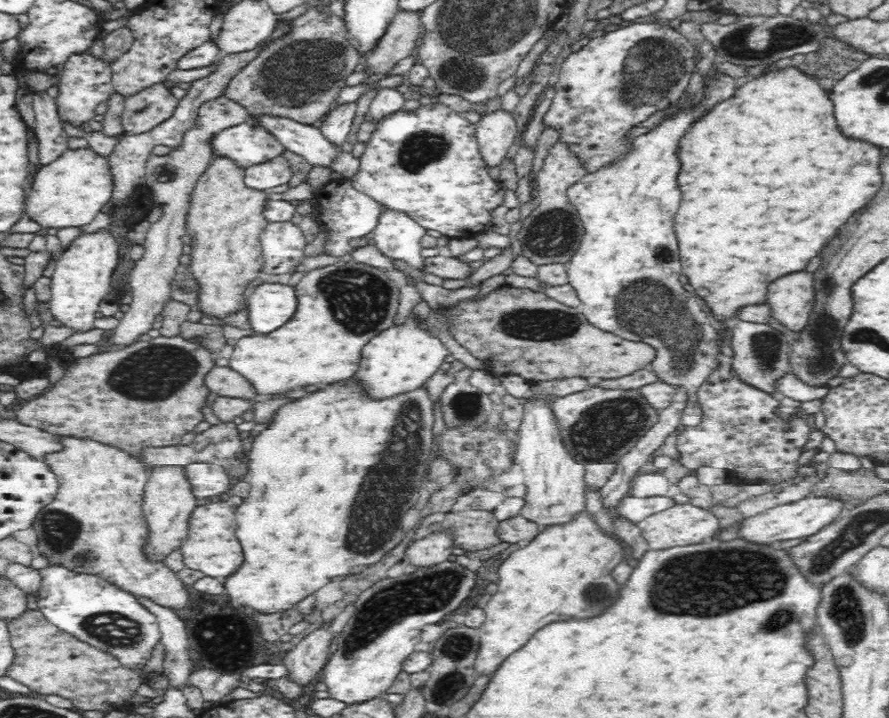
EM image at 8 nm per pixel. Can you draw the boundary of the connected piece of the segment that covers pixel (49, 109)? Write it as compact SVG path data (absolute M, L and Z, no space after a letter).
M46 91L32 92L35 112L35 133L39 143L38 158L46 166L54 162L68 148L69 136L58 116L56 100Z

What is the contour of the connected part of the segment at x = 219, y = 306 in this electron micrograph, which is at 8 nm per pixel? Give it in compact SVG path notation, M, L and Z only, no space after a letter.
M215 155L201 180L198 181L187 221L188 235L192 238L190 247L187 248L187 252L192 257L188 267L200 284L198 308L204 315L214 318L216 322L228 314L238 312L242 304L246 304L247 308L247 299L244 300L243 297L245 286L261 276L263 265L261 234L269 224L265 218L268 202L266 192L245 186L245 168L226 156Z

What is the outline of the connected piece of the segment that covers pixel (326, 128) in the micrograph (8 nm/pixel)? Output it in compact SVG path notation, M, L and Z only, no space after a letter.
M357 101L339 104L327 113L319 126L326 138L338 145L344 143L348 132L352 130L352 122L356 118L356 110L358 110L356 104Z

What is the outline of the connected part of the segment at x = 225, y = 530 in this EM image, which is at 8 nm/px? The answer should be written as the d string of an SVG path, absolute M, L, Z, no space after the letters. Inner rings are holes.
M232 495L228 502L202 503L194 509L190 518L188 538L180 546L186 567L200 570L205 576L215 579L220 576L226 578L240 570L240 566L244 564L244 552L234 534L234 516L236 516L236 506L240 504L242 498Z

